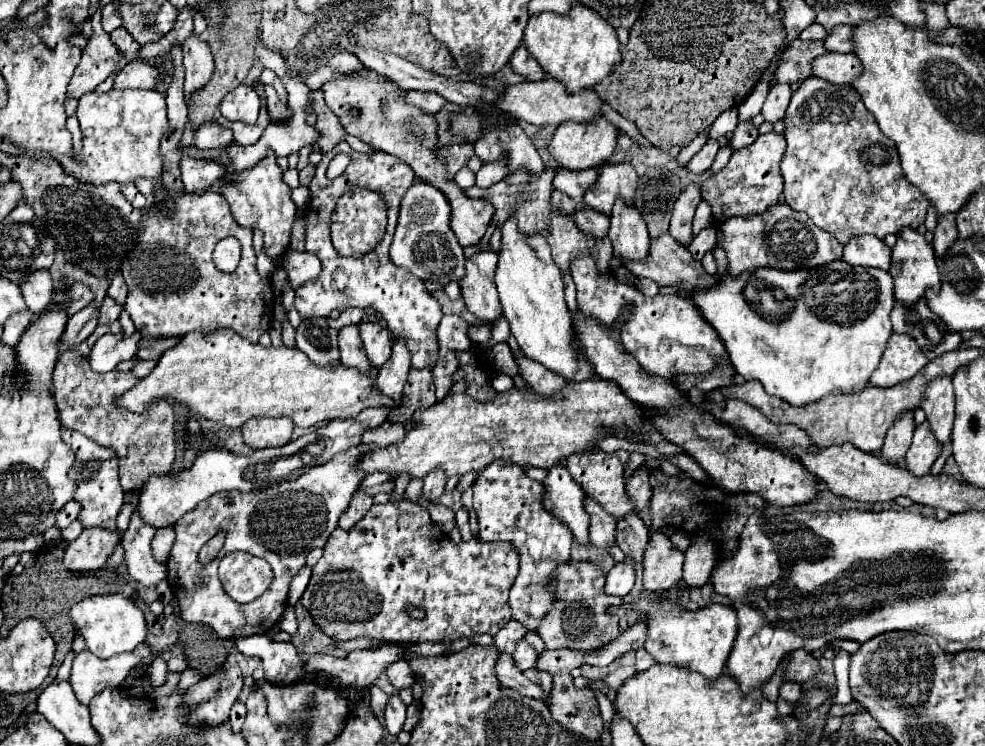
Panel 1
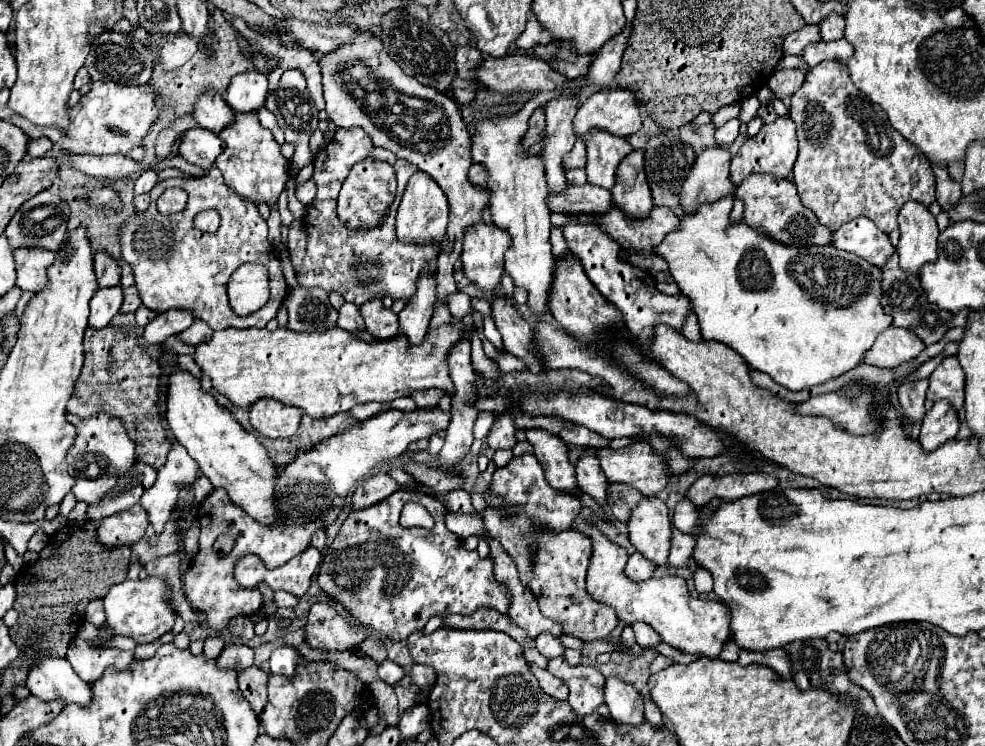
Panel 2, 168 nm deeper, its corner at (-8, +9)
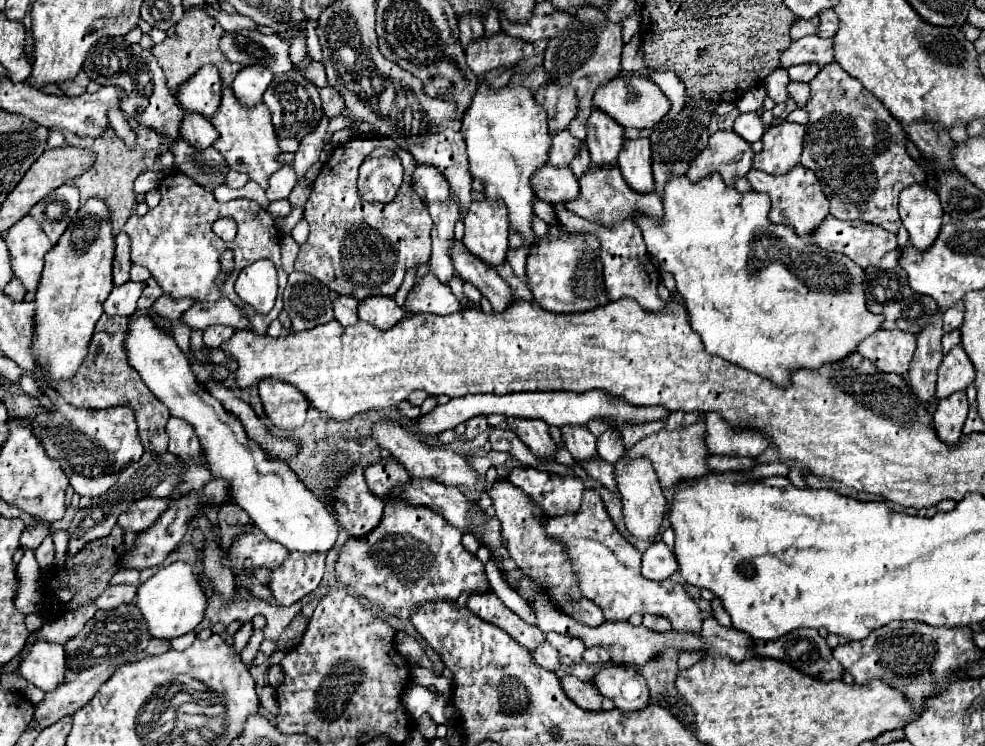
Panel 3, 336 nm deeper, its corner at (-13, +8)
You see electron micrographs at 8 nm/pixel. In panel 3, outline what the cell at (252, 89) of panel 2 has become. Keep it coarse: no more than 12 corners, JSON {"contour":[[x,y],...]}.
{"contour":[[248,66],[232,82],[242,106],[254,108],[272,82],[268,68]]}

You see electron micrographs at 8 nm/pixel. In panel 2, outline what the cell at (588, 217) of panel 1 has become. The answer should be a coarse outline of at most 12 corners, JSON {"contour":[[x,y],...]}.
{"contour":[[591,183],[547,193],[555,213],[607,213],[611,193]]}

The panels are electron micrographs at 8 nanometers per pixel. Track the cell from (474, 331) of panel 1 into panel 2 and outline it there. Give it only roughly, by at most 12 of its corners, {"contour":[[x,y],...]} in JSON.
{"contour":[[455,291],[445,305],[455,319],[473,313],[469,295]]}

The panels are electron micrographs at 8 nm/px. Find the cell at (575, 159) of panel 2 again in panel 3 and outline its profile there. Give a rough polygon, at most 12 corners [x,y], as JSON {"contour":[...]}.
{"contour":[[562,130],[552,138],[548,164],[568,168],[584,146]]}

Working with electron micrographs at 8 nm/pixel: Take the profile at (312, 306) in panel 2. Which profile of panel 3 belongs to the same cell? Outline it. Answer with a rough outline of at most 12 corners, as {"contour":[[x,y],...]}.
{"contour":[[292,272],[284,310],[292,330],[334,320],[330,290],[304,272]]}

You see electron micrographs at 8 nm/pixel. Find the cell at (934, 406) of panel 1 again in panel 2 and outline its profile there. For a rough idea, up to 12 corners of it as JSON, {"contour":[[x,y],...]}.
{"contour":[[951,355],[929,377],[927,399],[963,407],[965,373]]}

